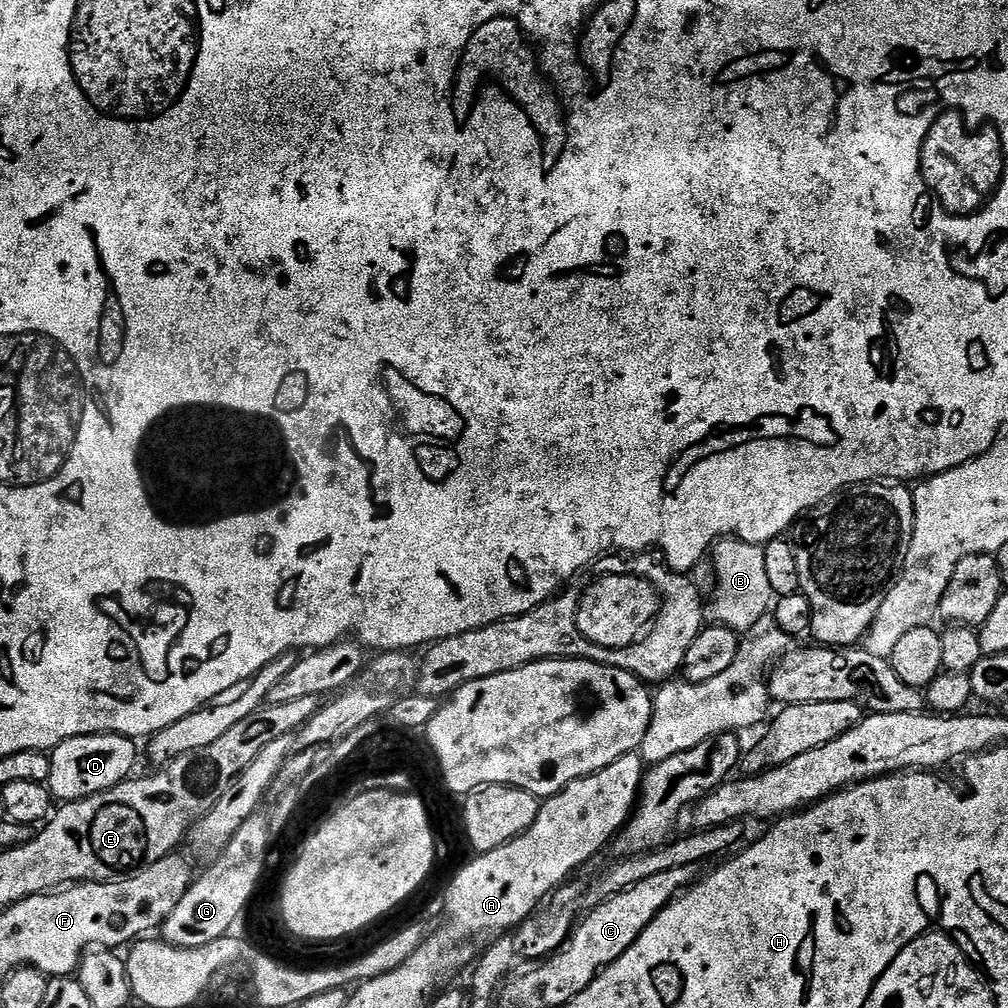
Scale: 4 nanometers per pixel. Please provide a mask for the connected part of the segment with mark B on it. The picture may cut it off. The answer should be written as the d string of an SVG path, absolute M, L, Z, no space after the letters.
M721 538L711 549L710 560L716 573L716 586L706 604L707 619L711 623L726 626L737 634L748 632L750 626L758 622L758 618L769 615L774 604L766 575L766 554L763 547L745 540Z

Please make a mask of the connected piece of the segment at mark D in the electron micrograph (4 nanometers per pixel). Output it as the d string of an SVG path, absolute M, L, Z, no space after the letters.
M75 736L51 749L49 792L57 801L67 802L102 794L133 775L136 748L126 736Z

